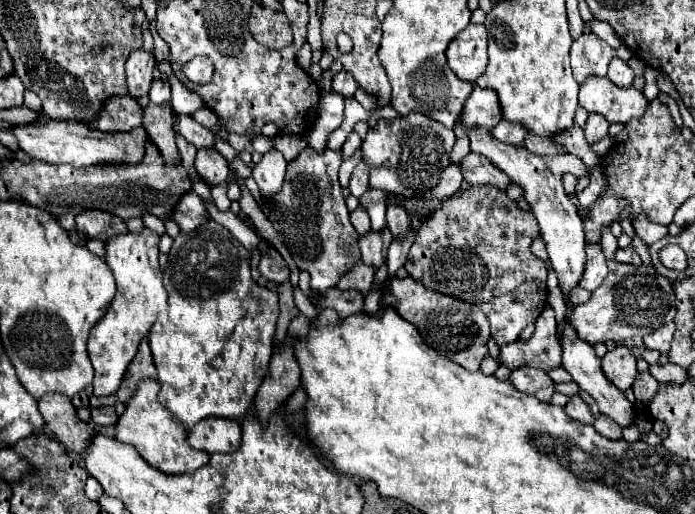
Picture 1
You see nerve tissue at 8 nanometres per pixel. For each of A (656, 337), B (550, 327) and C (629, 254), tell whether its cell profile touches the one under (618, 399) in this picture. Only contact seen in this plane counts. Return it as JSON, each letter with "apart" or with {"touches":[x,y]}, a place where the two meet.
{"A":"apart","B":{"touches":[561,352]},"C":"apart"}

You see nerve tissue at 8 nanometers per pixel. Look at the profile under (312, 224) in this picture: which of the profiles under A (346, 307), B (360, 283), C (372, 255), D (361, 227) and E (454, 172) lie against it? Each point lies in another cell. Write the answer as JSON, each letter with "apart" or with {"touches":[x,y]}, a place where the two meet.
{"A":{"touches":[328,289]},"B":{"touches":[347,272]},"C":{"touches":[358,248]},"D":{"touches":[352,225]},"E":"apart"}

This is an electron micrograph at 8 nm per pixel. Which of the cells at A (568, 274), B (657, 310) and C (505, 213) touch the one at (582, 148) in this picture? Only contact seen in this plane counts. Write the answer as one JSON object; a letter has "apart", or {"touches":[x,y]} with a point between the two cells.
{"A":{"touches":[578,157]},"B":"apart","C":"apart"}

